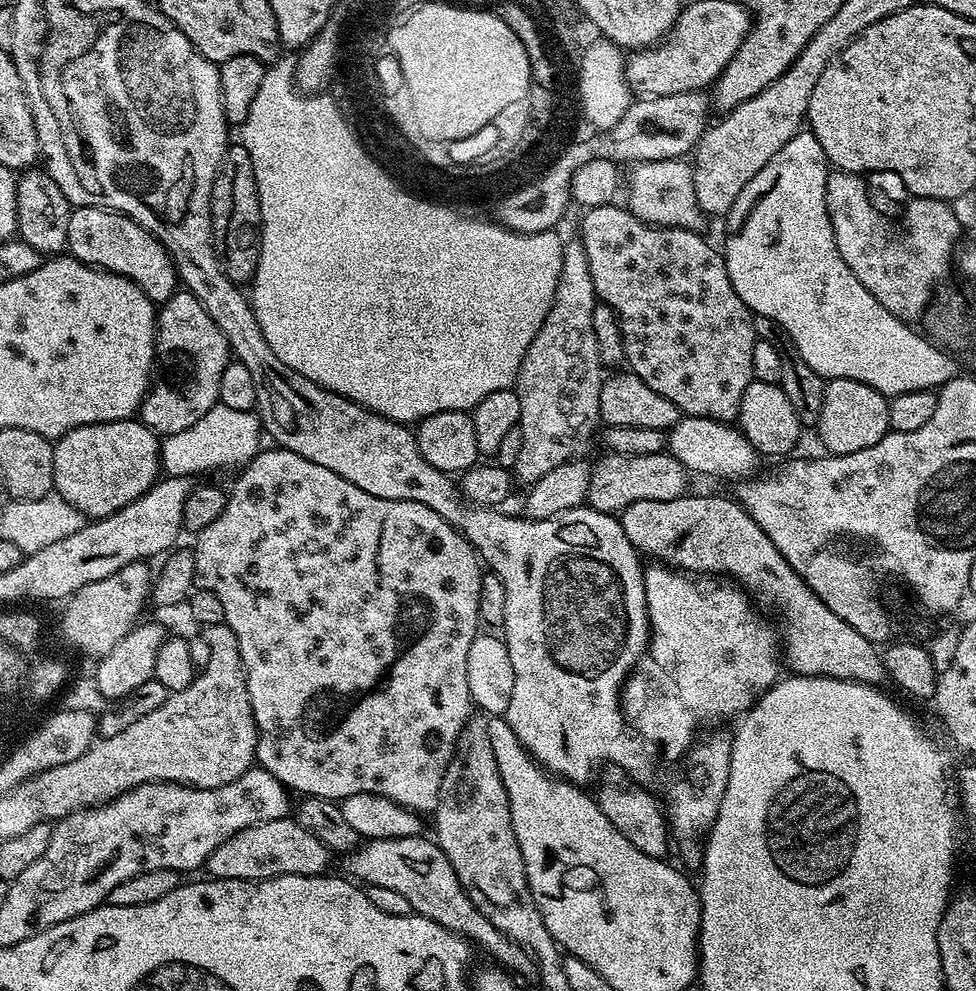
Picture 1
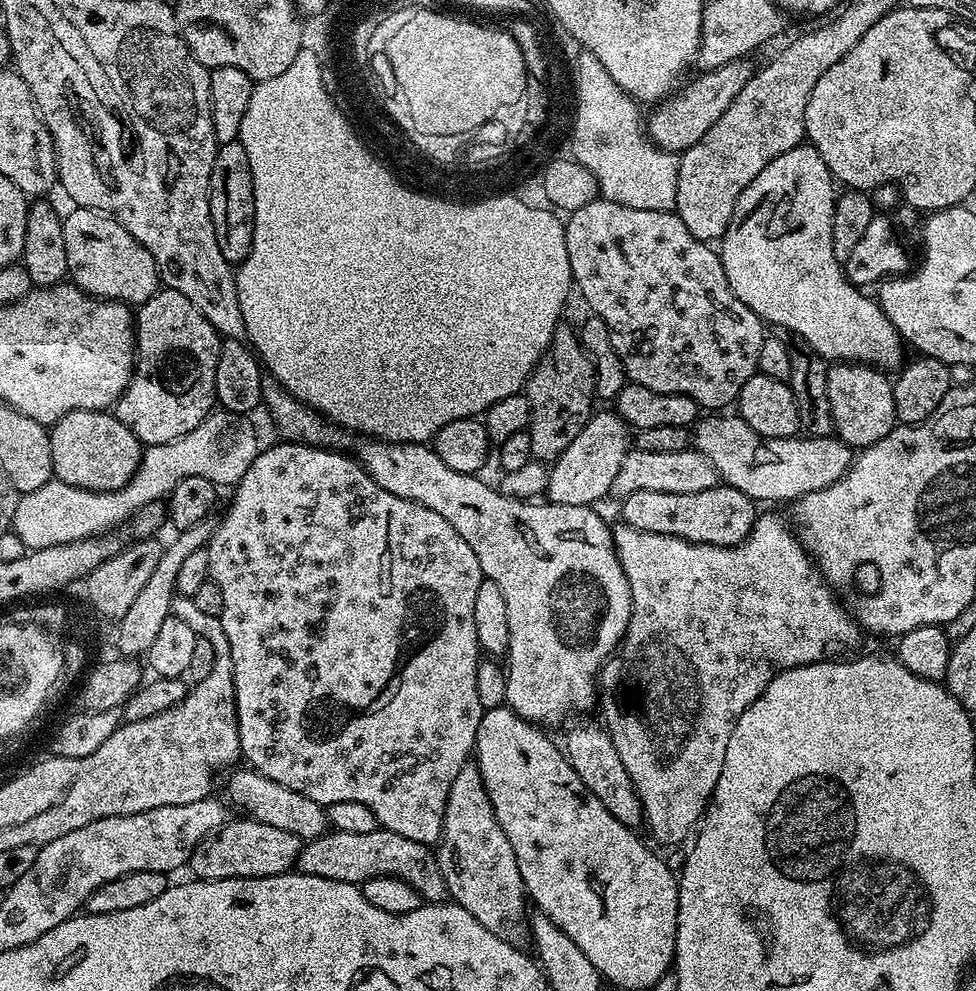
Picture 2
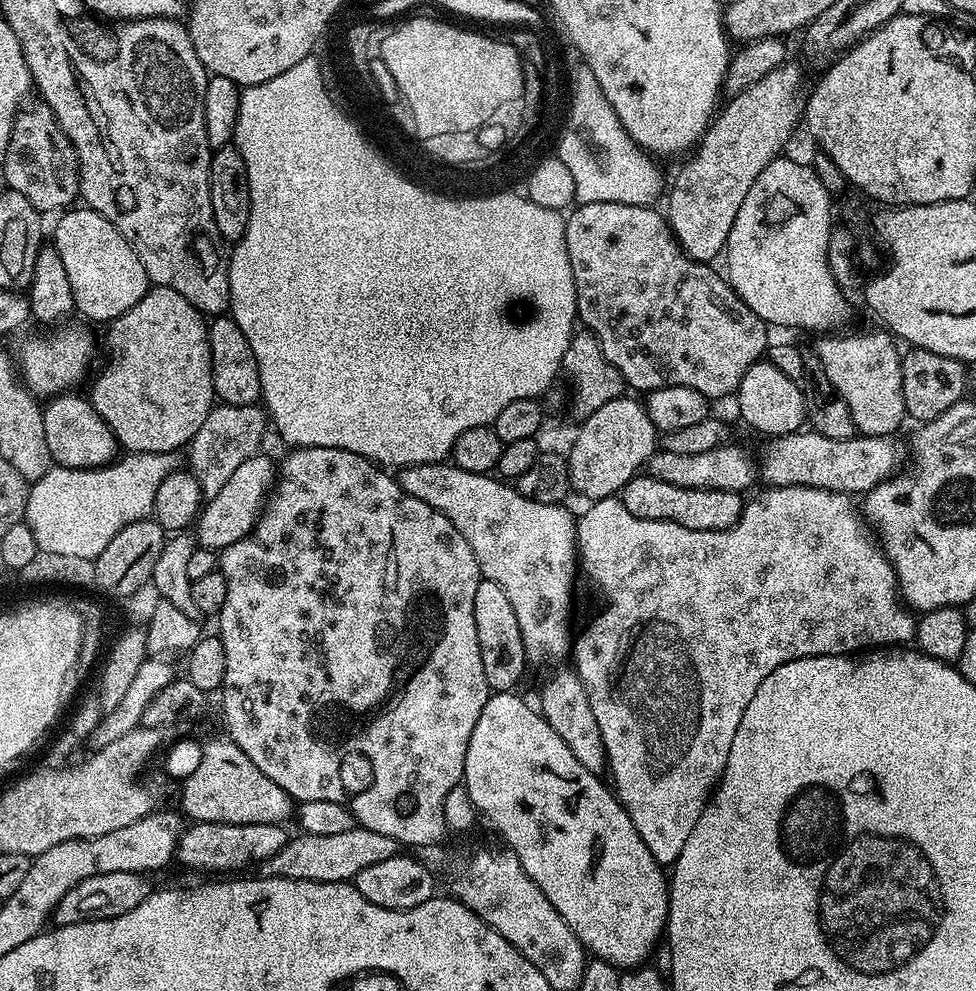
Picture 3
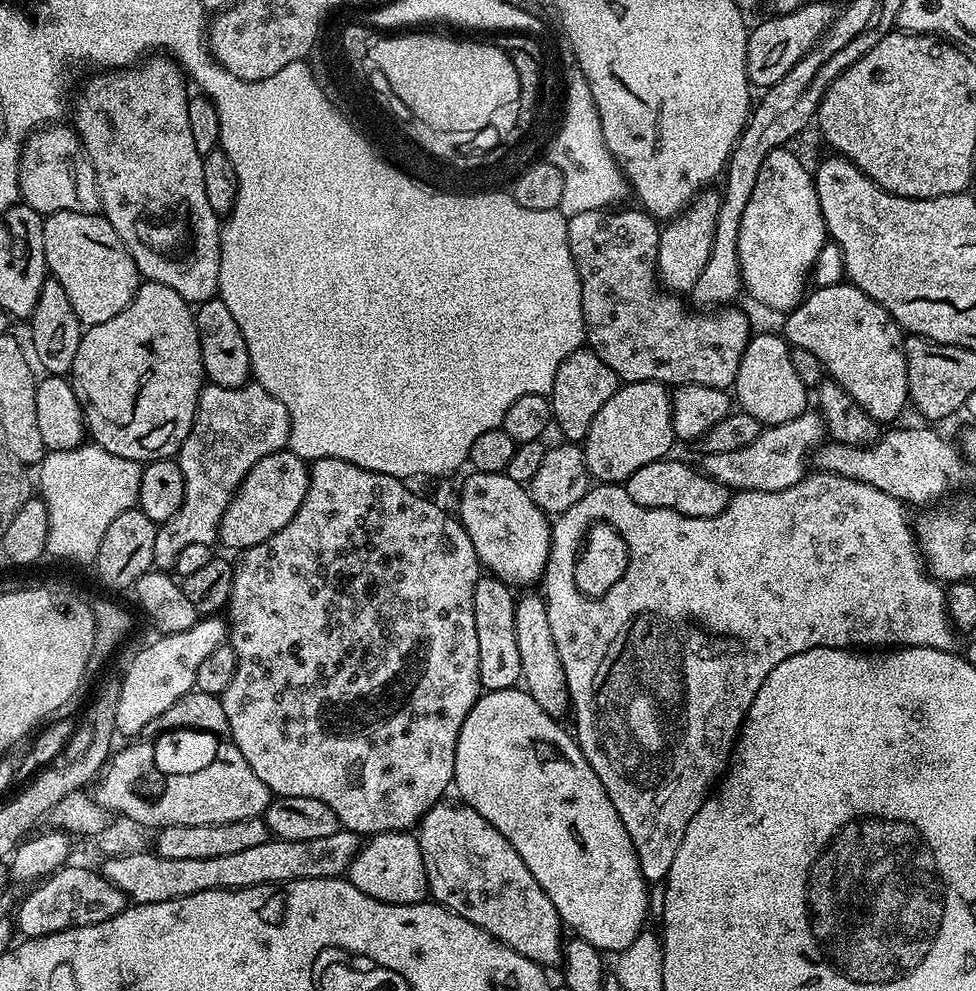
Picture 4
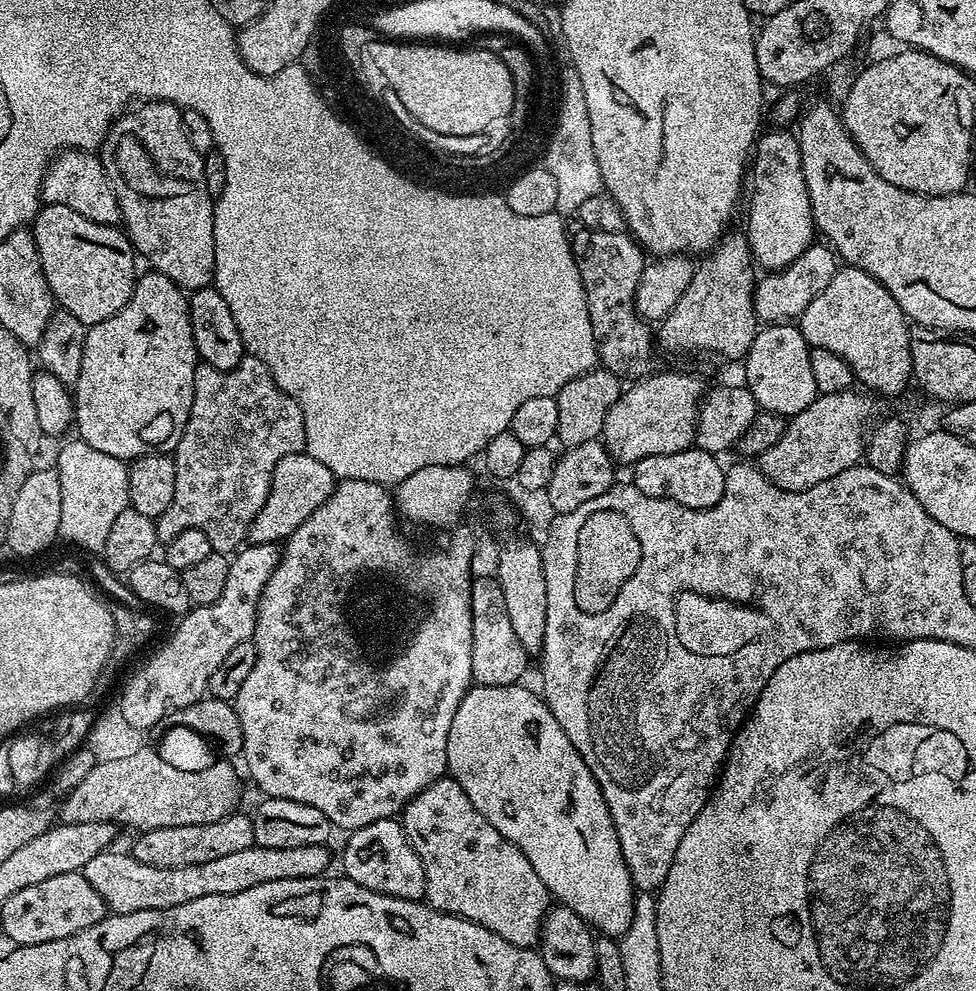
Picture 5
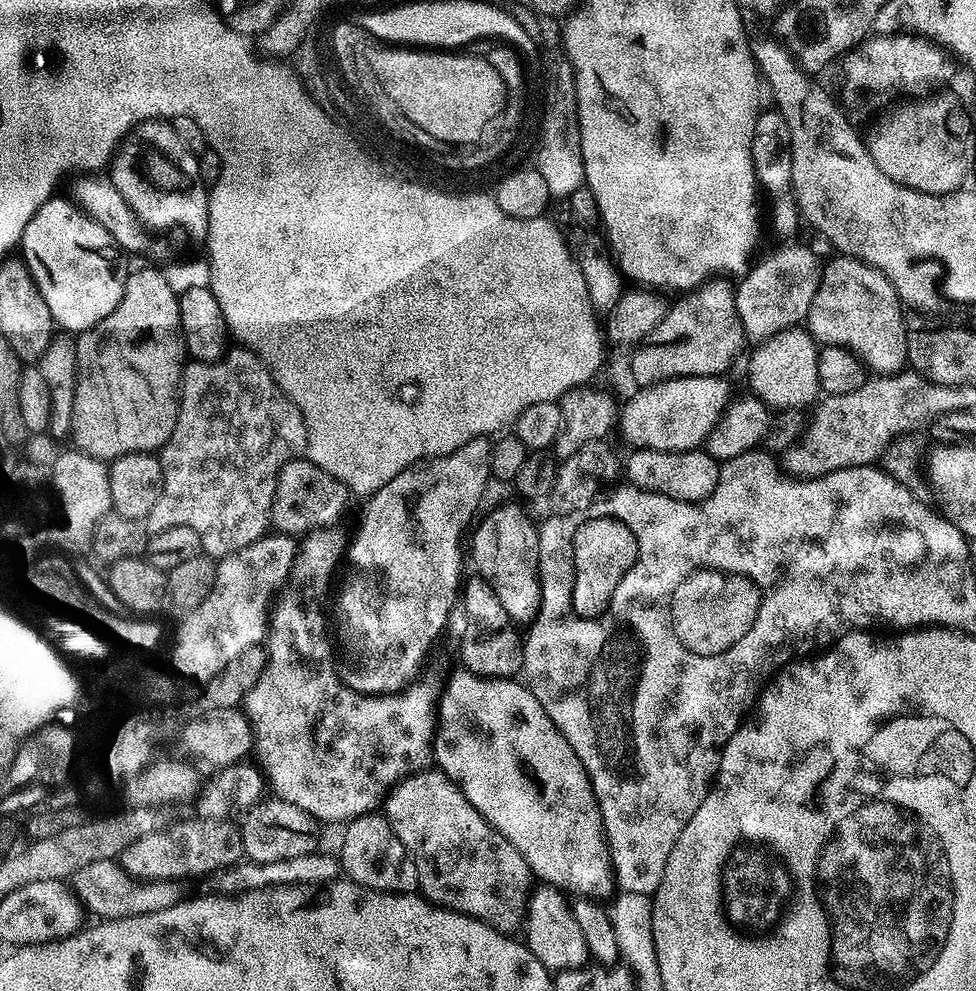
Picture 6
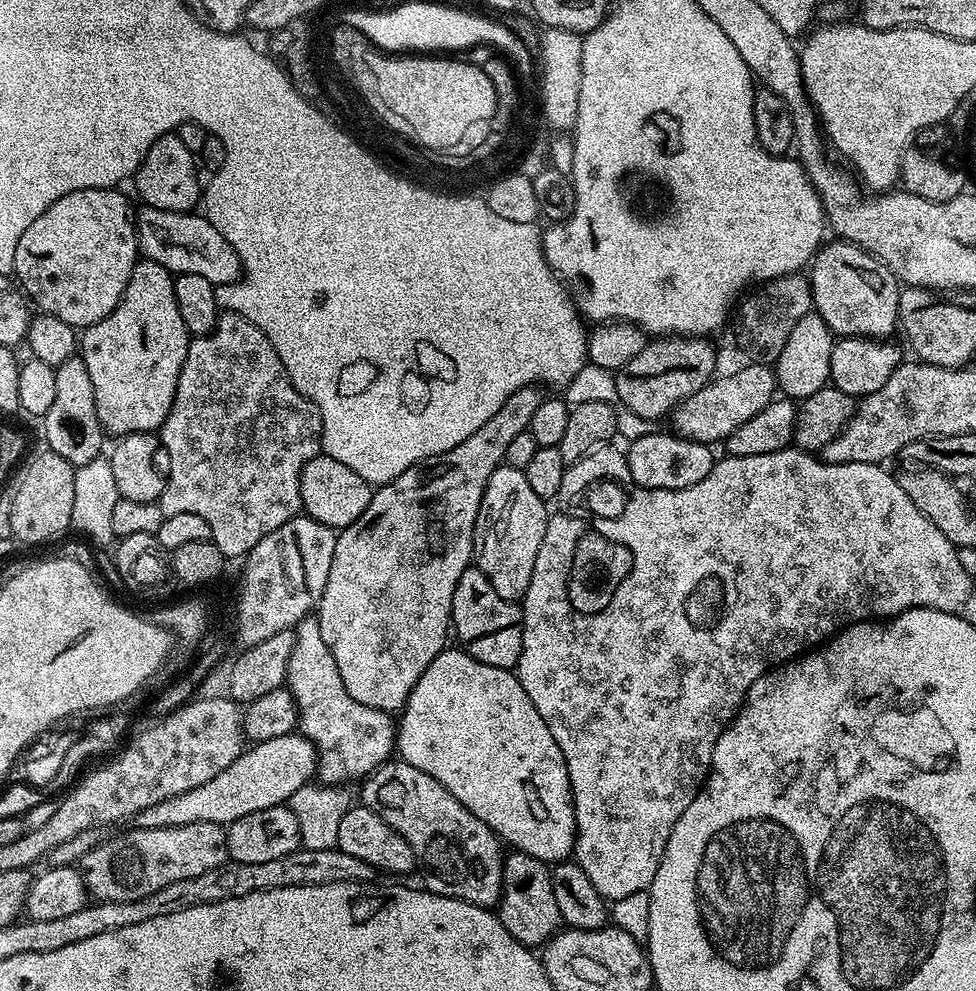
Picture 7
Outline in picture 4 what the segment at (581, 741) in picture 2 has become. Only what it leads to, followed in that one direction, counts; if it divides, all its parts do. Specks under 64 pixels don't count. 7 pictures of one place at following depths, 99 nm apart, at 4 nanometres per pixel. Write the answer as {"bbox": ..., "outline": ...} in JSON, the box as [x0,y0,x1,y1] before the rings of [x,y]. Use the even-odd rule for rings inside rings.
{"bbox":[514,590,570,718],"outline":[[[536,590],[525,591],[528,593],[517,599],[514,610],[514,635],[518,637],[520,679],[534,702],[538,702],[538,706],[542,706],[546,714],[564,718],[570,712],[566,672],[562,670],[562,658],[558,658],[558,646],[554,646],[554,633],[550,631],[550,618],[548,608],[544,605],[544,597],[539,591],[532,591]]]}

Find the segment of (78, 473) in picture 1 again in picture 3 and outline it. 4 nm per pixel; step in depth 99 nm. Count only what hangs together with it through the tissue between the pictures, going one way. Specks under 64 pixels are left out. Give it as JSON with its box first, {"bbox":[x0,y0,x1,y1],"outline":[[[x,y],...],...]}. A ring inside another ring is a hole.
{"bbox":[42,395,118,468],"outline":[[[72,395],[53,396],[42,408],[42,426],[46,430],[46,447],[52,455],[52,463],[61,468],[103,468],[118,456],[114,434],[98,414],[98,410],[94,410],[87,395]]]}

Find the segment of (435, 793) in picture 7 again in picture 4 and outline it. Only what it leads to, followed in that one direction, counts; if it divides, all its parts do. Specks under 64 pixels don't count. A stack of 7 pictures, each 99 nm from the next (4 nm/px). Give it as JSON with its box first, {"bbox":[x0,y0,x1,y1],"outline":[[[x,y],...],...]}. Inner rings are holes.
{"bbox":[414,802,566,970],"outline":[[[463,802],[448,803],[435,804],[420,819],[414,832],[422,850],[422,862],[426,866],[431,899],[454,914],[474,922],[474,926],[486,930],[500,943],[530,958],[530,962],[548,970],[552,970],[555,964],[557,967],[564,959],[566,936],[563,936],[565,933],[562,931],[558,910],[554,910],[554,902],[550,902],[546,890],[538,886],[534,874],[530,874],[526,862],[522,862],[522,854],[518,854],[518,850],[514,850],[514,846],[510,846],[506,837],[494,830],[494,826],[490,826],[490,822],[482,818],[482,814],[478,814]]]}

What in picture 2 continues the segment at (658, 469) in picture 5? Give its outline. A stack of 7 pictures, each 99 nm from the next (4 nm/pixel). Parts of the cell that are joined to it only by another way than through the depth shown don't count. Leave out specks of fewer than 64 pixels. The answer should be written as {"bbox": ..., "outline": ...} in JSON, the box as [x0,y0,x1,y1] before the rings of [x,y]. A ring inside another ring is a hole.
{"bbox":[619,486,758,546],"outline":[[[717,486],[698,494],[666,494],[658,490],[638,490],[638,494],[623,497],[619,519],[646,530],[650,534],[670,534],[691,544],[734,546],[750,534],[758,515],[757,501],[751,500],[742,490]]]}

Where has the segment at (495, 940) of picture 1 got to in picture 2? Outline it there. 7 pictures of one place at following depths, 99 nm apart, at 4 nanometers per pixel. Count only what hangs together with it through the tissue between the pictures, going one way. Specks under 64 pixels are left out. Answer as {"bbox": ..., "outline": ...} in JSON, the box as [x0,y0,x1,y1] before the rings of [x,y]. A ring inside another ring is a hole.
{"bbox":[296,826,446,902],"outline":[[[379,826],[370,834],[346,834],[330,830],[324,836],[307,841],[296,859],[296,868],[308,876],[330,878],[357,886],[365,884],[370,878],[393,876],[402,878],[402,882],[410,882],[410,886],[418,890],[421,901],[440,902],[446,896],[437,853],[429,845],[402,838],[402,834],[394,834]]]}

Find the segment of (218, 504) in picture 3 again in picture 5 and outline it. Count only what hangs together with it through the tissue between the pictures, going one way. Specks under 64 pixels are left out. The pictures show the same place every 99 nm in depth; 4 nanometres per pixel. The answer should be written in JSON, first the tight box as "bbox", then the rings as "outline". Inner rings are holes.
{"bbox":[247,451,337,544],"outline":[[[305,451],[286,454],[286,458],[274,466],[270,494],[248,527],[247,539],[253,544],[276,544],[287,540],[298,526],[302,526],[302,522],[306,522],[306,518],[310,518],[310,514],[314,514],[314,510],[318,510],[318,506],[322,506],[322,502],[326,502],[326,498],[330,498],[337,483],[337,477],[326,470],[318,458],[309,456]]]}

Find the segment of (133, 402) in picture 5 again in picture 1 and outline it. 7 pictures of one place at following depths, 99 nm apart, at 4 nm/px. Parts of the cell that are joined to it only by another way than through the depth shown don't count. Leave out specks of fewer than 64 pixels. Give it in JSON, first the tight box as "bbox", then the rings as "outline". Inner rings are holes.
{"bbox":[139,290,229,438],"outline":[[[177,290],[158,308],[154,375],[144,403],[140,405],[139,419],[161,438],[194,426],[206,410],[218,403],[222,370],[226,370],[229,362],[228,343],[214,318],[206,314],[196,295]]]}

